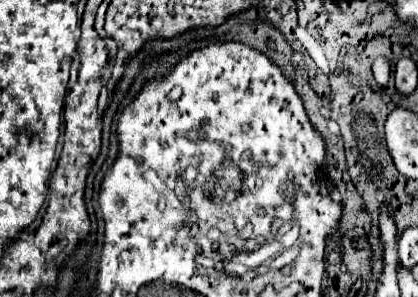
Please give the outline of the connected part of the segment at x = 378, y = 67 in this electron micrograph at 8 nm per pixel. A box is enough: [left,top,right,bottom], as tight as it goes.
[373,58,389,84]

